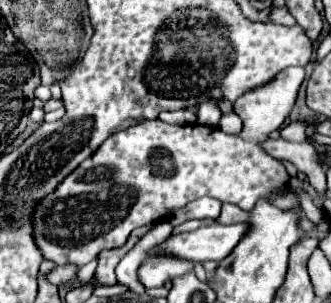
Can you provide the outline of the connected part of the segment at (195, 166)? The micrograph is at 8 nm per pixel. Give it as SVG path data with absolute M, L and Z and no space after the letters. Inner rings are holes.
M287 68L261 90L243 94L241 98L251 98L251 104L235 102L235 112L243 120L239 136L199 124L173 126L161 120L145 120L107 138L53 194L39 202L33 226L35 242L43 256L59 266L73 264L81 268L101 250L123 246L135 228L167 220L175 210L201 196L233 202L241 210L251 210L257 200L269 200L277 208L297 208L299 200L289 190L285 166L265 154L259 142L267 140L269 132L279 130L285 122L297 100L303 76L303 68ZM113 186L131 186L135 190Z

